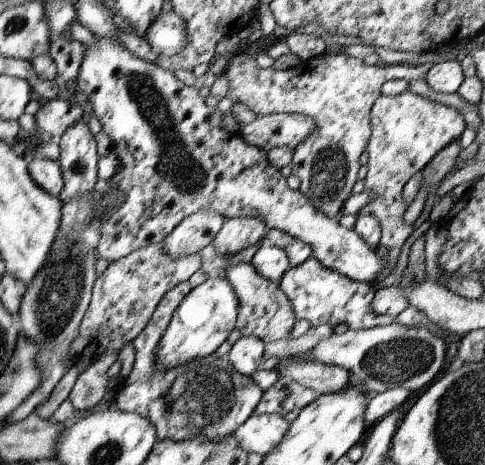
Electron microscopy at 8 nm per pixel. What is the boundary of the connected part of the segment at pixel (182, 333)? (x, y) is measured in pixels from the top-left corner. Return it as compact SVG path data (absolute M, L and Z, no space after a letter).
M220 274L218 278L214 275L208 278L192 289L176 308L168 328L156 346L156 366L162 372L168 372L182 364L188 364L190 360L210 356L236 329L237 312L238 298L227 277Z

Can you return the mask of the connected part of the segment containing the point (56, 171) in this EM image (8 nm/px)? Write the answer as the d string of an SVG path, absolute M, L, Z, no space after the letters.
M33 156L27 163L32 180L52 196L59 197L64 188L64 178L59 161L44 156Z

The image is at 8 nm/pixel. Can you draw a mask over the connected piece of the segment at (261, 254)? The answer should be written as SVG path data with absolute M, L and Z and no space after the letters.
M263 241L251 260L252 266L257 269L264 280L278 283L288 270L289 260L283 248Z

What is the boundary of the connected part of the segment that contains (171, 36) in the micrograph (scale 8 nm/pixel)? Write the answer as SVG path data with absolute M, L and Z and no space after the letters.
M174 11L161 12L144 38L156 54L165 57L176 56L188 44L185 22Z

